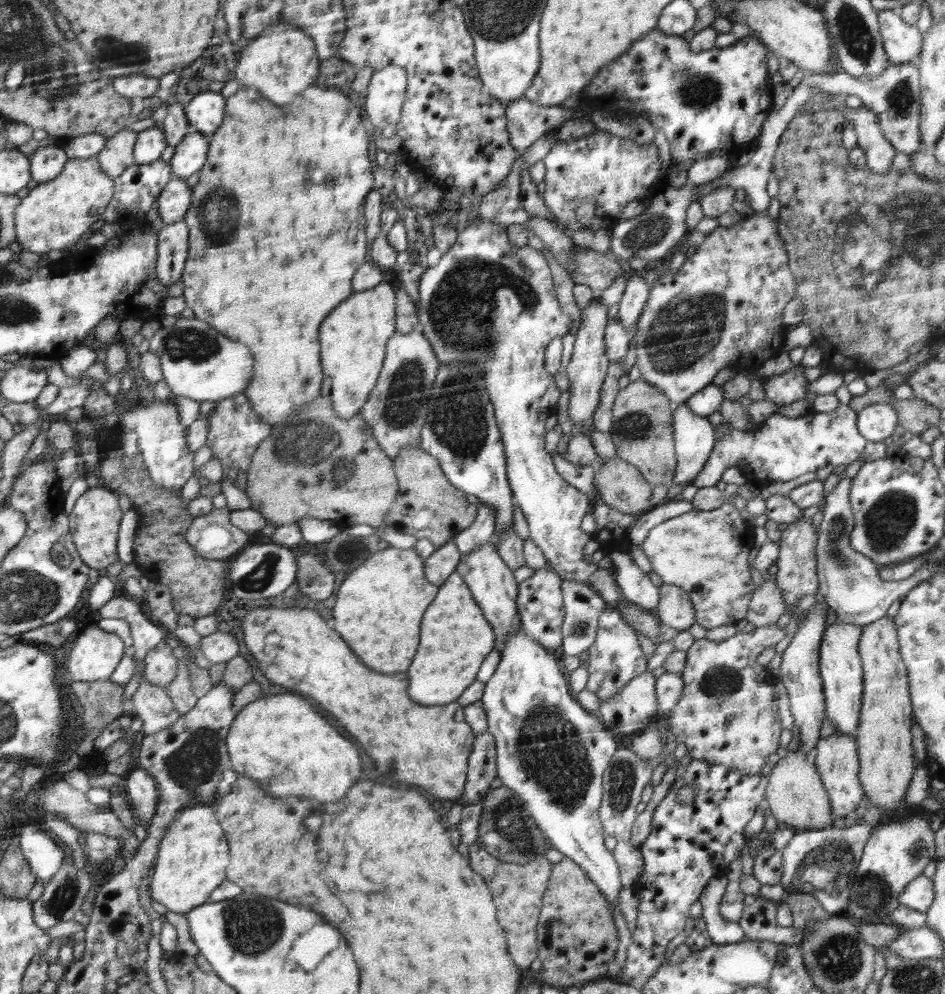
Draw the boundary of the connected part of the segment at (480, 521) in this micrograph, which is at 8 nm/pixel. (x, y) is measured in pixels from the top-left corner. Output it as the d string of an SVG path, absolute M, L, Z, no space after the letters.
M477 505L477 518L474 519L472 526L465 528L454 536L452 542L457 544L461 551L461 556L473 553L481 544L494 538L496 513L488 505Z

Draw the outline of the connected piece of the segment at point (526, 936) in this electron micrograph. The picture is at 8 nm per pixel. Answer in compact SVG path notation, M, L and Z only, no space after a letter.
M474 842L469 846L470 860L474 860L474 872L490 880L489 890L494 892L493 900L498 900L498 920L502 920L502 928L510 932L509 955L514 956L514 964L526 970L536 954L539 954L540 946L536 946L536 924L539 924L538 914L541 914L544 906L544 892L552 878L553 865L542 854L528 864L506 863L490 854L481 843Z

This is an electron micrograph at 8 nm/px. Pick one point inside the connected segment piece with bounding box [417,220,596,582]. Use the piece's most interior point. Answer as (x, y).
(490, 302)

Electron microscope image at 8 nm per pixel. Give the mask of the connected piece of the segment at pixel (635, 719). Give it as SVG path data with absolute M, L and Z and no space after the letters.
M646 670L632 678L618 695L600 702L598 714L611 732L631 734L650 726L650 719L657 715L656 678Z

